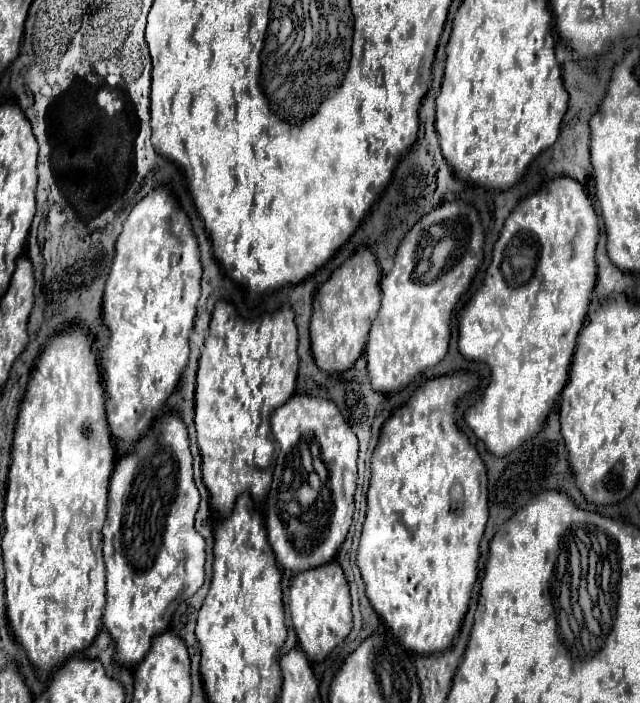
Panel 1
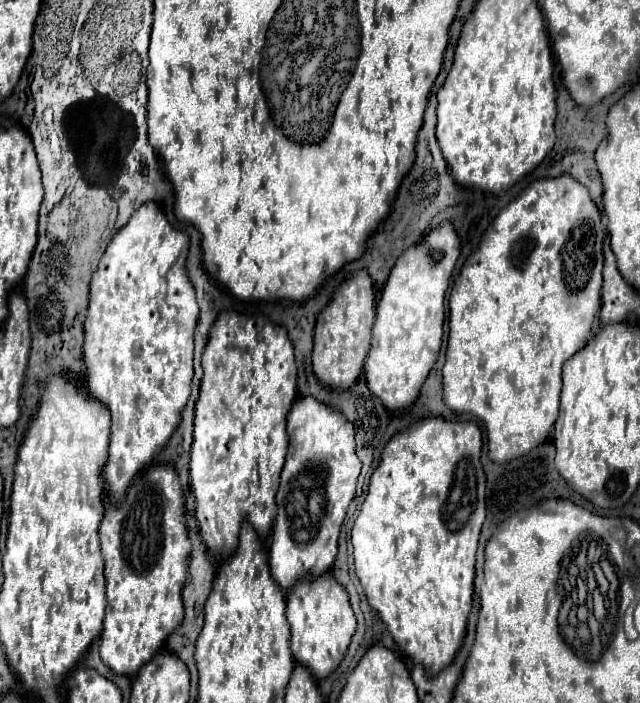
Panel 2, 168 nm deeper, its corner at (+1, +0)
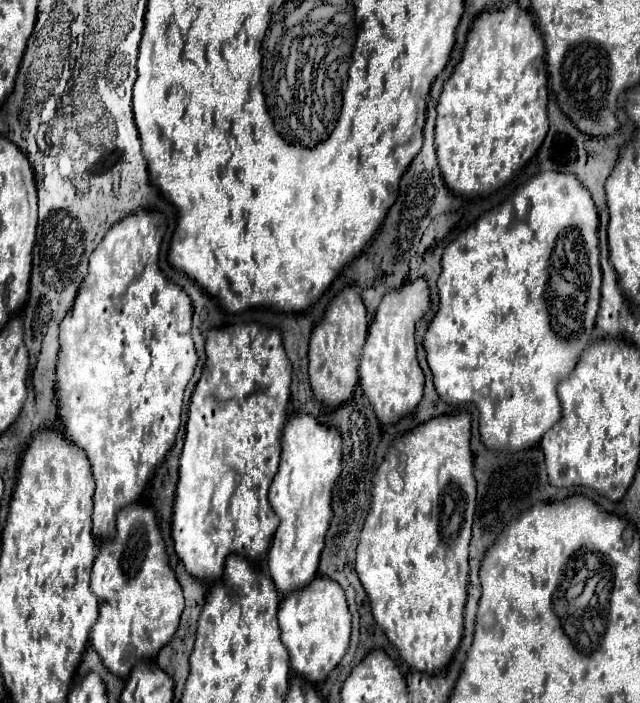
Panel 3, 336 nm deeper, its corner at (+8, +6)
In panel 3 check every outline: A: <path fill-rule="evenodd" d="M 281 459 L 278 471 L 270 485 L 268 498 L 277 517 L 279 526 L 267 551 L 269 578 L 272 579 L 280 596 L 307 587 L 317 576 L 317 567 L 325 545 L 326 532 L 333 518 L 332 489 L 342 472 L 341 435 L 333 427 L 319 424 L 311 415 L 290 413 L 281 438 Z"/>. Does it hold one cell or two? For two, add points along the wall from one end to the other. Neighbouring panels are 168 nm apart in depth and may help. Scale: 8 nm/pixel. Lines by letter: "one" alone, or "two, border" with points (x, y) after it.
A: one

